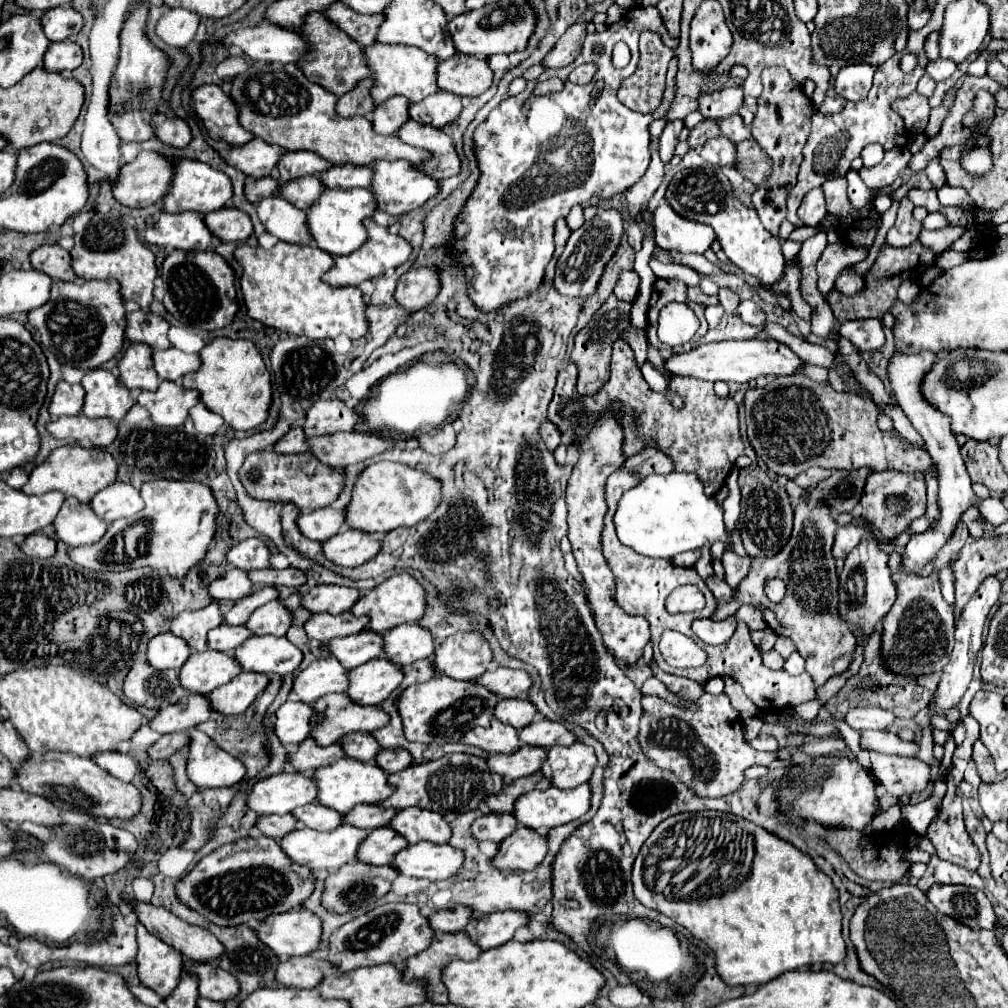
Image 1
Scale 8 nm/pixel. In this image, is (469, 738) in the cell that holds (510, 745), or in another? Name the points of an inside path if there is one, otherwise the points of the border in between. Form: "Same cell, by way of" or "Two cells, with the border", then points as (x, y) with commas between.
Same cell, by way of (490, 747)

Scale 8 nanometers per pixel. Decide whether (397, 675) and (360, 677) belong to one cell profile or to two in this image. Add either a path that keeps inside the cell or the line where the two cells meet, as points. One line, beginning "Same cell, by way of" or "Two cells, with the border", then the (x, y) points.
Same cell, by way of (366, 680)

